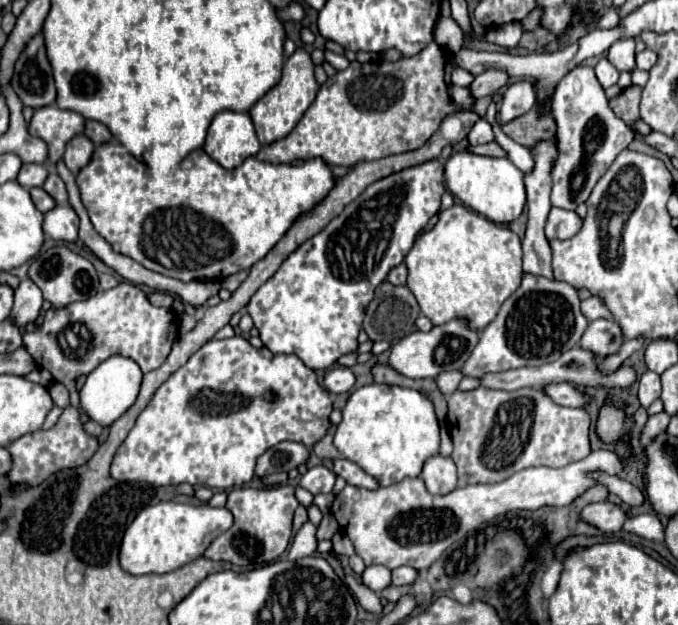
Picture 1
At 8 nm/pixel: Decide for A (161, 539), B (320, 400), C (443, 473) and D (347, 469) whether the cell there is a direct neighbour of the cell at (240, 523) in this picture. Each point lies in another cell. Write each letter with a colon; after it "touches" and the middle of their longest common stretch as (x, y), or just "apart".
A: touches (222, 532)
B: touches (236, 487)
C: apart
D: apart

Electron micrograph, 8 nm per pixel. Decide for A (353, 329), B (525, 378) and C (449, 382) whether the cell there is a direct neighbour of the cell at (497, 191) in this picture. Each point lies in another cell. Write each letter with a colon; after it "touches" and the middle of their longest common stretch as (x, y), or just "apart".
A: touches (443, 176)
B: apart
C: apart

